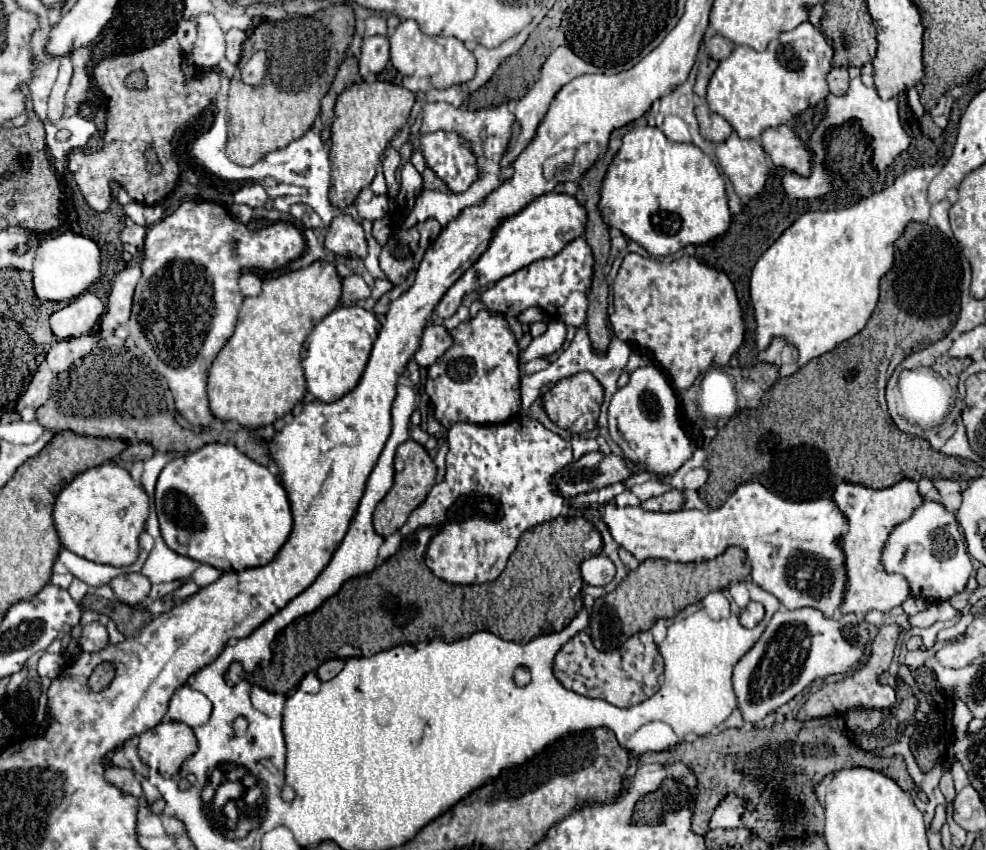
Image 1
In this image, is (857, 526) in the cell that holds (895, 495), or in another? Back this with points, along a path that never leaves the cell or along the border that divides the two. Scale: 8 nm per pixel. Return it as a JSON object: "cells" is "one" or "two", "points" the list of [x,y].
{"cells":"one","points":[[878,511]]}

